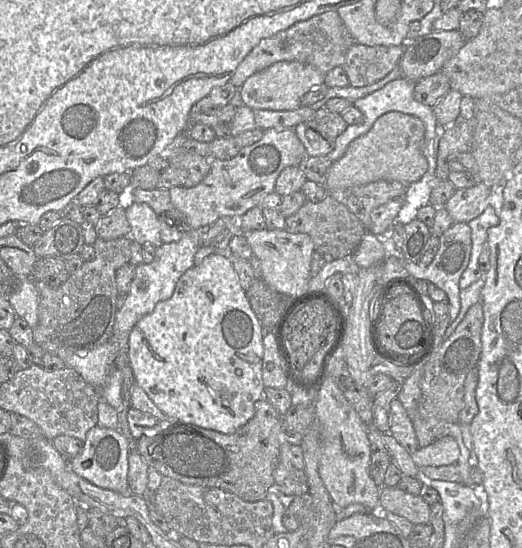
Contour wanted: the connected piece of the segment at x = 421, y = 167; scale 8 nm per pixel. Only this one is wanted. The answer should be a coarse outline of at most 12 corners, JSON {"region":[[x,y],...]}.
{"region":[[379,117],[331,163],[327,190],[427,172],[424,123]]}

